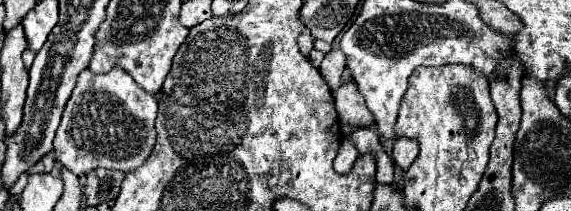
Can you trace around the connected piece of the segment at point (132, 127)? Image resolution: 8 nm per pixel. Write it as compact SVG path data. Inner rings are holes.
M113 68L107 74L95 76L91 70L83 70L79 74L77 86L65 106L61 126L57 128L57 134L55 134L57 160L65 168L75 172L77 176L85 176L87 172L95 170L97 166L113 168L113 170L121 170L121 172L133 172L145 164L145 160L151 156L151 152L155 148L155 140L157 140L155 116L157 116L157 98L153 94L145 92L143 88L139 88L139 84L135 84L135 80L127 72Z

